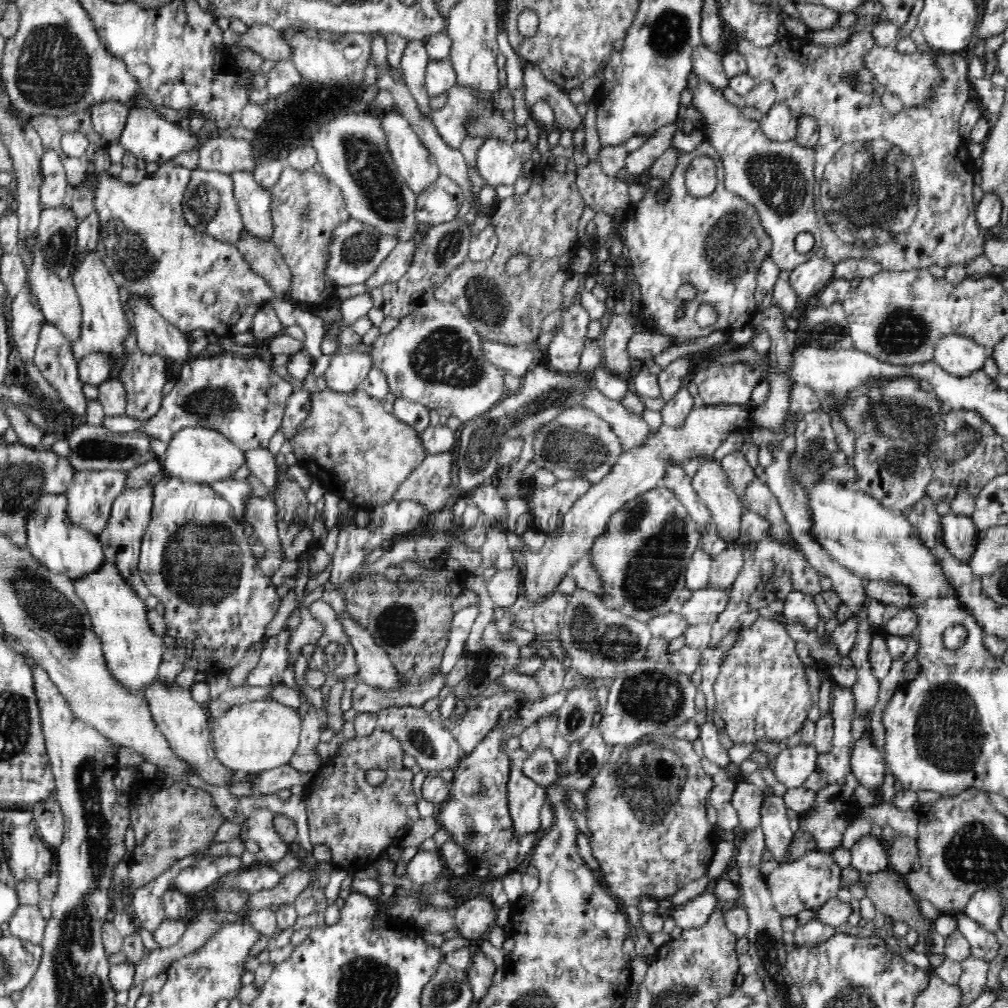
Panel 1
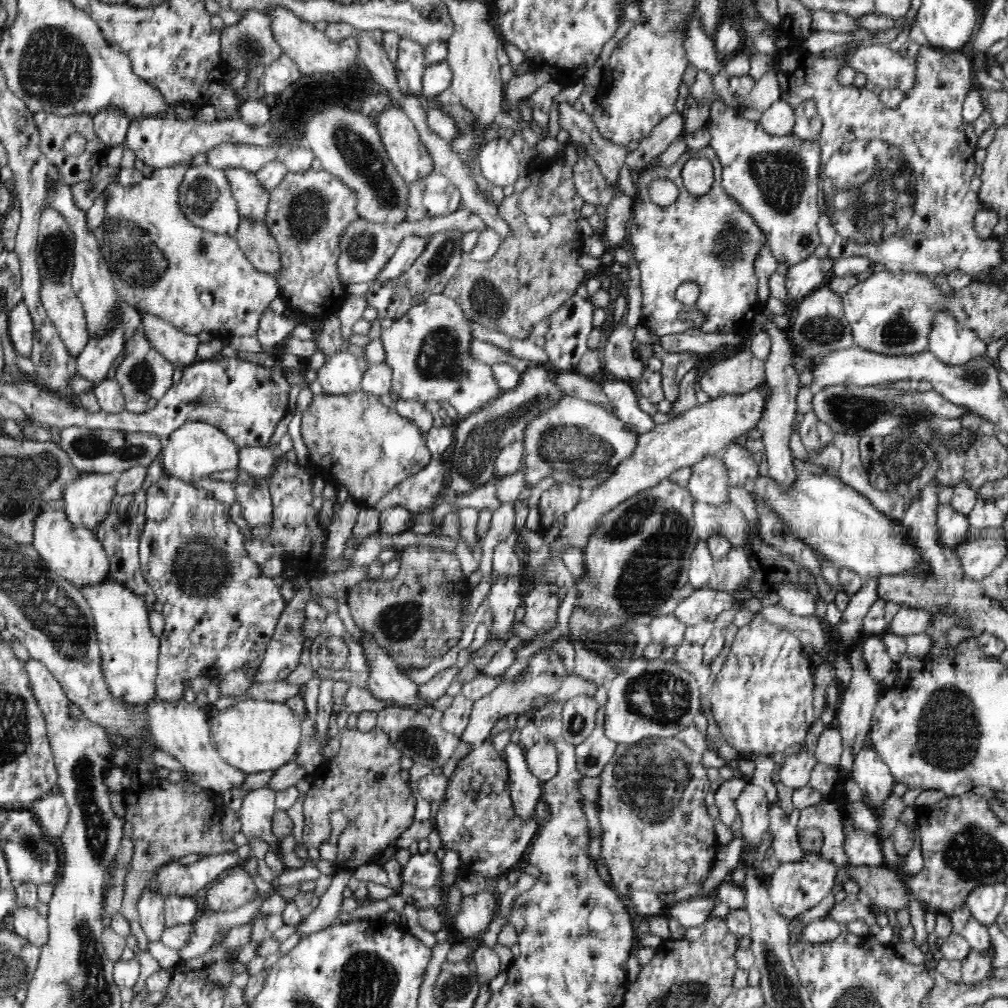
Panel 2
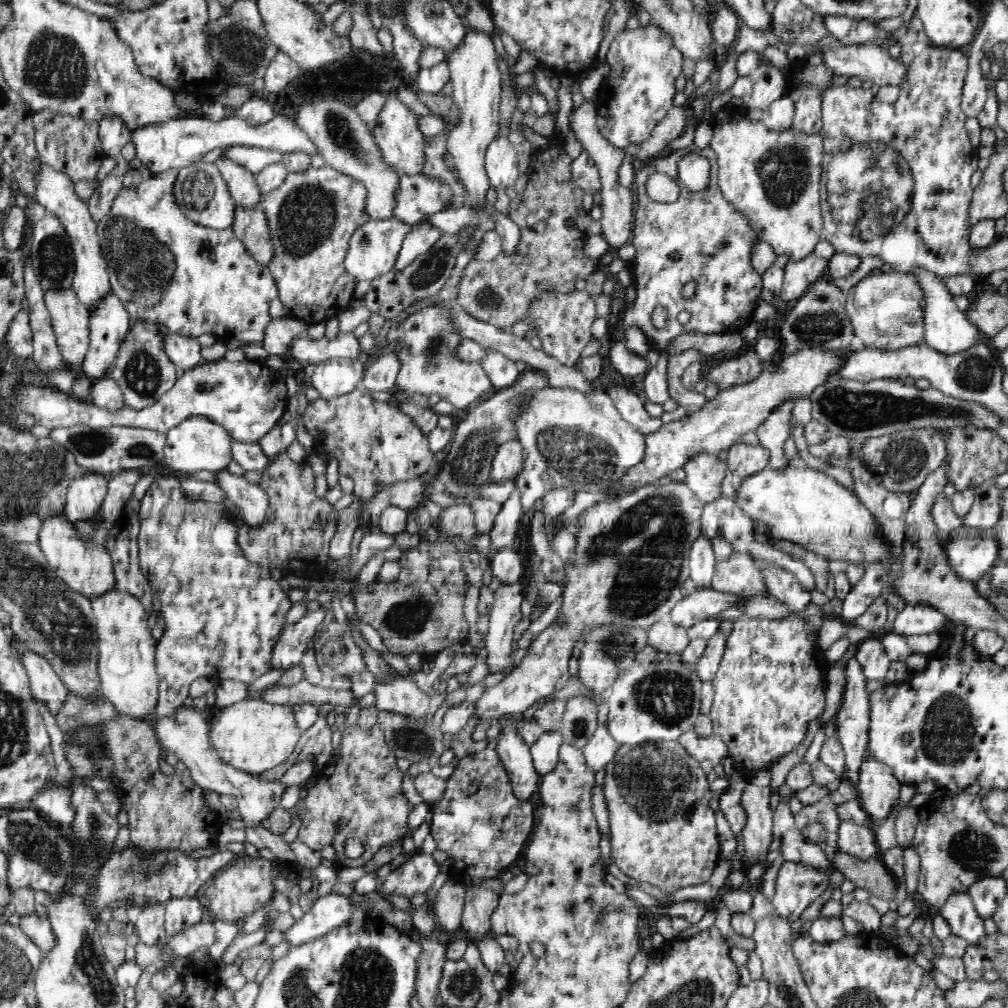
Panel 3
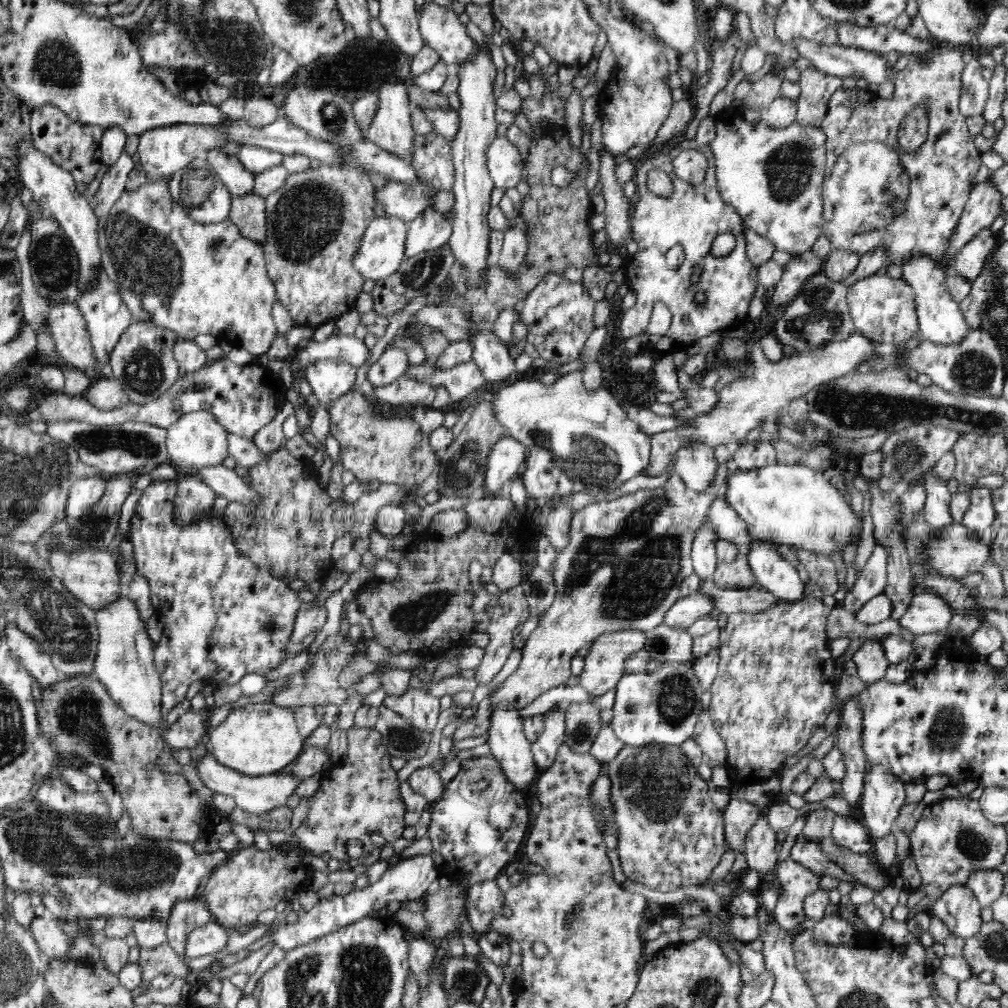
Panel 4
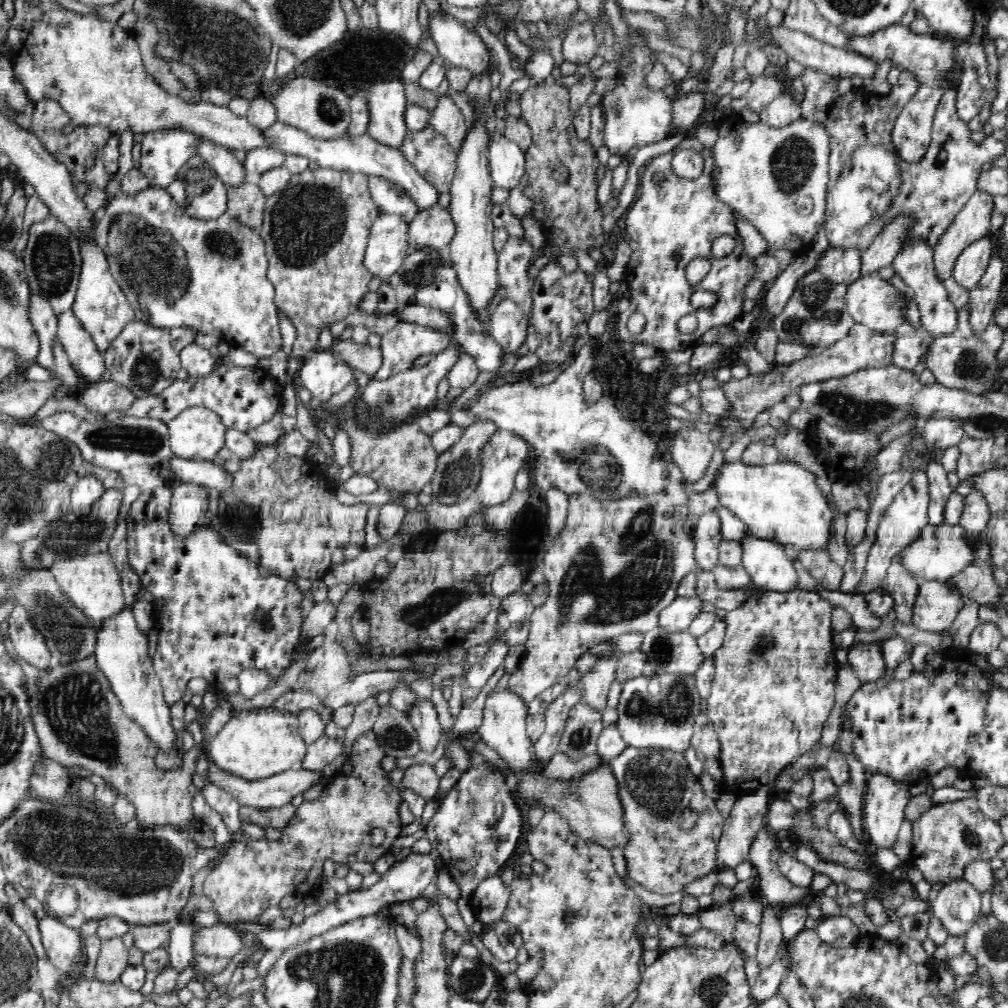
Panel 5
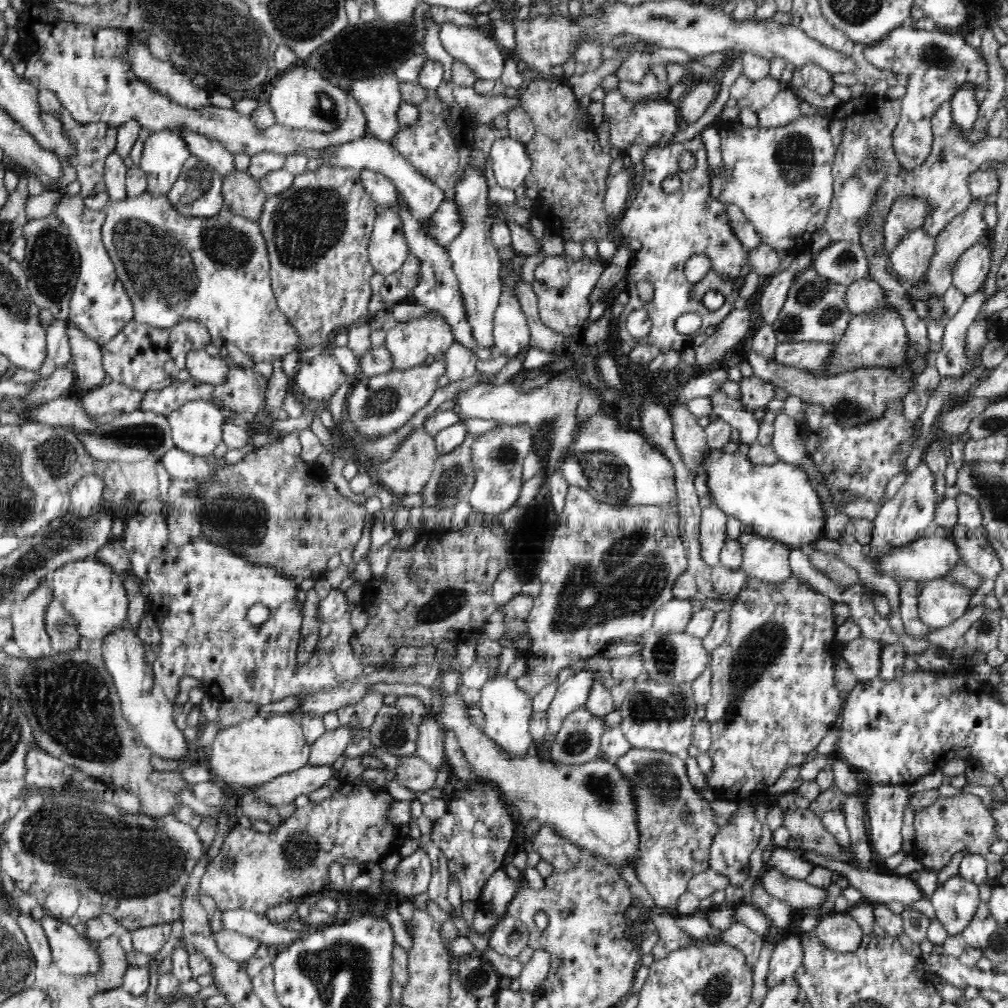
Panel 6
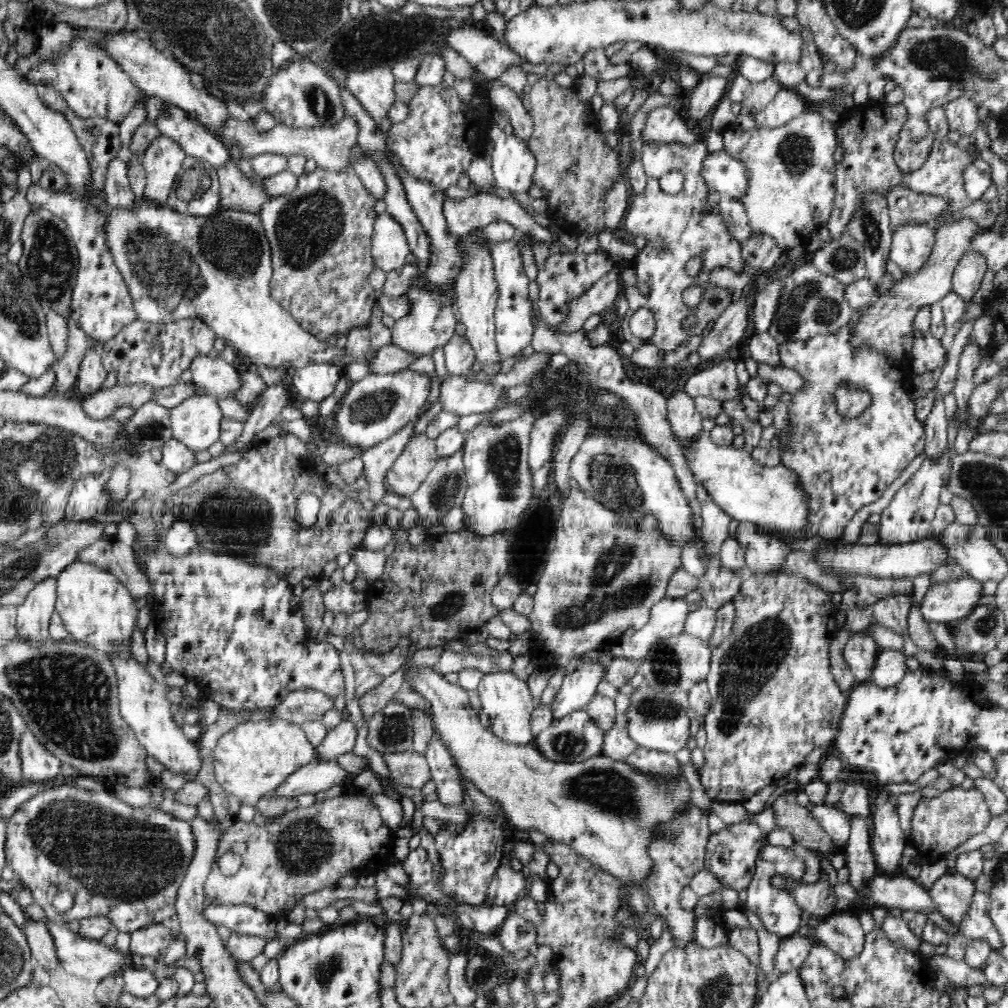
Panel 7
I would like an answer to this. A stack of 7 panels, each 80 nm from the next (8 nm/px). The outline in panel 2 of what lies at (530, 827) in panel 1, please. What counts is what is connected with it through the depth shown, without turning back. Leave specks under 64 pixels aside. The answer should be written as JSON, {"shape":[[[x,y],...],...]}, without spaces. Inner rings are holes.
{"shape":[[[509,742],[506,747],[507,770],[509,771],[508,788],[513,801],[514,810],[522,819],[536,819],[534,808],[541,800],[542,785],[536,776],[530,773],[527,750],[518,742]]]}

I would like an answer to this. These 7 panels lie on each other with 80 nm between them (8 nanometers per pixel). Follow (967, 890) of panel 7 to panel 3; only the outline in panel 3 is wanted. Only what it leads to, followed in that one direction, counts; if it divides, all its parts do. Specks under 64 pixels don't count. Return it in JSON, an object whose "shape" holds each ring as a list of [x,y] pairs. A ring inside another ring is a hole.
{"shape":[[[968,892],[952,894],[939,911],[950,925],[951,933],[964,937],[969,944],[978,944],[985,936],[983,918],[978,916]]]}

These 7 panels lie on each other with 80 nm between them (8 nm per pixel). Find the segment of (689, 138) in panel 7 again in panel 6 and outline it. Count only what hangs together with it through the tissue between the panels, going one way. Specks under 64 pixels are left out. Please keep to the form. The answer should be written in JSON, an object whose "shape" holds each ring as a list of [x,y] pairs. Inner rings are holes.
{"shape":[[[619,90],[610,91],[603,98],[603,107],[607,120],[609,120],[609,143],[618,148],[621,153],[628,150],[632,145],[638,144],[645,148],[657,143],[666,144],[674,138],[674,134],[680,130],[678,124],[677,103],[667,100],[663,94],[639,100],[626,100]]]}

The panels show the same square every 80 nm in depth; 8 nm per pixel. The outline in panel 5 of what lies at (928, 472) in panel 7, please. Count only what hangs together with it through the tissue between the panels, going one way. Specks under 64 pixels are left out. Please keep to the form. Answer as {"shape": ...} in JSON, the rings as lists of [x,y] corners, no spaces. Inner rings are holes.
{"shape":[[[923,470],[914,471],[911,481],[902,488],[902,491],[894,498],[890,506],[884,510],[882,518],[876,531],[876,537],[867,556],[867,563],[861,580],[855,586],[853,594],[870,594],[874,592],[885,580],[887,568],[891,565],[892,558],[899,554],[906,546],[919,539],[921,530],[929,524],[927,510],[930,504],[930,489],[928,488],[928,479]]]}

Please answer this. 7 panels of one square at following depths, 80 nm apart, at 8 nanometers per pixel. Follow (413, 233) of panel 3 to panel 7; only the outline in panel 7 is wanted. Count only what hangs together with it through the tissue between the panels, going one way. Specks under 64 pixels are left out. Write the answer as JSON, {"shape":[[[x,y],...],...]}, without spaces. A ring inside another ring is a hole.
{"shape":[[[487,191],[478,192],[475,195],[461,199],[452,199],[446,196],[443,202],[443,212],[444,219],[449,224],[449,230],[456,237],[464,237],[470,234],[470,232],[478,232],[478,229],[483,230],[492,222],[502,219],[514,226],[517,233],[526,234],[536,242],[547,244],[554,253],[566,254],[573,251],[573,249],[564,247],[560,243],[560,240],[553,241],[554,232],[549,227],[543,228],[540,224],[537,224],[534,218],[532,218],[532,215],[526,212],[513,196],[501,198],[496,195],[491,195]]]}

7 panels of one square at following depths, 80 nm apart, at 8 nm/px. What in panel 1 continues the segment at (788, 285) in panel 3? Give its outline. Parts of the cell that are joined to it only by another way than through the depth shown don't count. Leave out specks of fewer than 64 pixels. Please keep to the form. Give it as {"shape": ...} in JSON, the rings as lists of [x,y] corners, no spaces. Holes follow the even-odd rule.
{"shape":[[[814,256],[790,274],[789,284],[799,299],[809,300],[834,280],[835,264],[828,258]]]}

